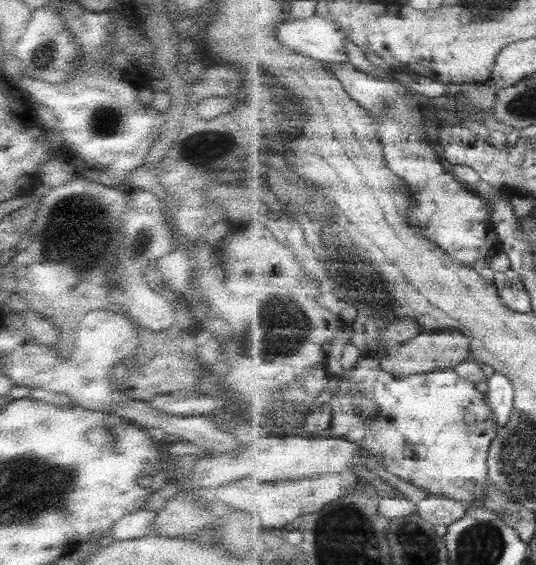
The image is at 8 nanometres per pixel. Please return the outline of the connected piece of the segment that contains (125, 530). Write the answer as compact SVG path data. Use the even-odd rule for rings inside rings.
M141 508L136 512L123 515L111 527L111 535L109 536L115 542L143 538L151 533L157 512L159 511L147 511L147 509Z

